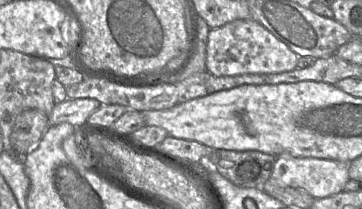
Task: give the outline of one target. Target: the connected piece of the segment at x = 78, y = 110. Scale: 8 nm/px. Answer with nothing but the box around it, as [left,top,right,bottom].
[49,98,101,129]

